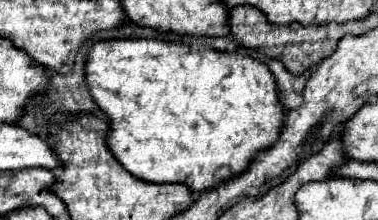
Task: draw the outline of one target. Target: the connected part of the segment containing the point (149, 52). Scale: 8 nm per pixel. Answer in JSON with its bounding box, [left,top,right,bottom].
[85,38,285,192]

